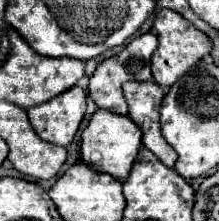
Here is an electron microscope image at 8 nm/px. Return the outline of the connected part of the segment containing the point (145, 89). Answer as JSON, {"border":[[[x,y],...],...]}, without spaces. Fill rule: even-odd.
{"border":[[[148,80],[148,82],[126,82],[124,98],[130,108],[130,118],[140,126],[144,138],[144,146],[152,150],[168,168],[176,164],[176,150],[168,146],[160,132],[160,104],[164,98],[162,88]]]}

